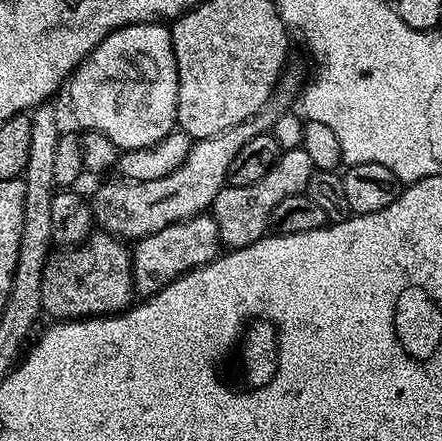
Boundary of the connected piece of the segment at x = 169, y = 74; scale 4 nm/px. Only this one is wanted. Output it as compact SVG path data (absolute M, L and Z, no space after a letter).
M161 22L114 28L74 70L67 81L67 92L68 88L73 116L82 124L82 129L107 134L119 150L150 148L174 131L177 123L177 63L172 31Z

